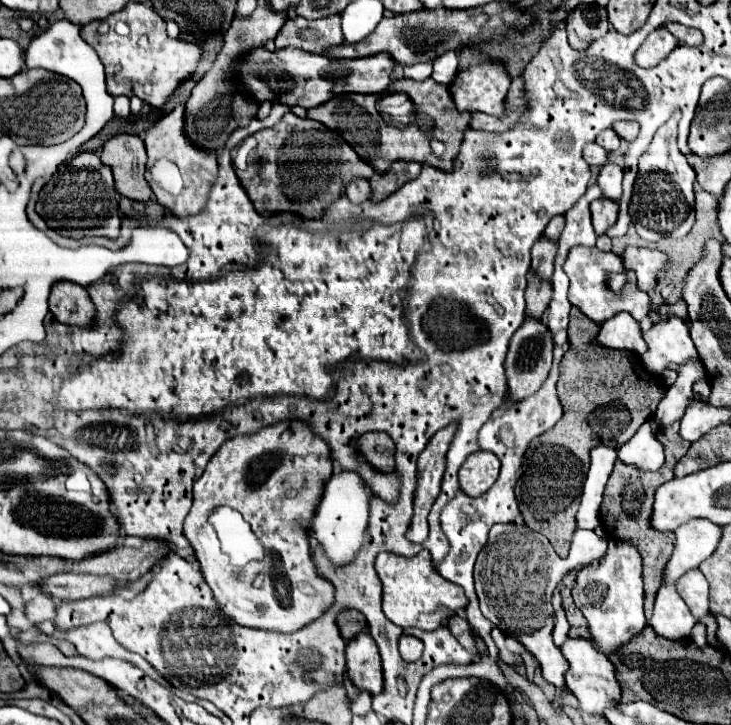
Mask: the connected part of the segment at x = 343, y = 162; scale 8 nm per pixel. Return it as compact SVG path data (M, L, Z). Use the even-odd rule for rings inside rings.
M291 111L285 113L275 127L261 129L253 137L257 145L249 153L247 171L237 171L237 177L261 213L291 211L303 217L317 217L331 201L343 195L349 179L371 179L375 173L337 131L323 123L301 119Z

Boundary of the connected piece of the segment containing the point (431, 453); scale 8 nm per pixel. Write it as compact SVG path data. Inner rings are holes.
M457 423L447 425L445 429L437 431L425 451L417 459L417 487L415 487L415 501L413 501L413 519L407 531L407 539L411 543L423 543L429 535L427 515L431 505L439 497L441 479L445 473L445 455L457 433Z

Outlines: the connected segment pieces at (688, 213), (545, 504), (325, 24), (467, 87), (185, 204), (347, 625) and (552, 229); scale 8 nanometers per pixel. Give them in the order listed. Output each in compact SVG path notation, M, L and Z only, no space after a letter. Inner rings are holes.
M675 111L671 119L661 125L649 145L649 149L639 157L639 171L635 191L629 203L629 215L637 233L645 241L659 241L663 237L679 239L689 233L695 221L695 191L693 183L697 173L687 163L687 157L677 147L677 123L681 111Z
M571 309L571 321L569 321L569 351L565 353L561 361L561 375L557 381L557 393L563 405L563 419L549 431L549 435L541 435L541 443L557 443L557 447L529 447L523 461L523 475L517 481L517 499L521 515L529 529L535 529L543 533L551 545L555 547L559 557L565 557L569 553L571 535L577 529L575 513L581 503L583 493L583 481L589 469L589 451L601 443L607 447L621 447L635 435L635 431L653 417L653 411L657 409L657 403L665 395L665 385L659 377L649 375L641 367L641 359L633 355L631 351L621 349L609 349L601 347L597 339L599 325L593 323L589 317L583 315L581 309Z
M339 15L315 19L315 21L309 21L305 17L287 19L275 37L277 49L295 47L311 53L319 53L327 45L339 45L339 43L343 43Z
M483 59L475 67L459 71L449 91L459 111L483 111L501 117L509 83L509 73L501 63Z
M185 103L177 105L171 113L163 115L161 119L157 119L153 123L153 127L149 127L145 131L145 147L147 147L147 155L149 155L149 161L147 161L147 179L151 183L151 189L157 197L157 201L167 207L173 215L177 217L185 217L185 215L195 215L199 213L203 207L205 207L205 201L207 201L207 193L209 193L209 187L213 185L215 177L217 177L217 155L215 151L205 151L201 147L197 147L193 141L189 141L189 137L185 135ZM159 159L169 159L173 161L179 171L181 171L181 179L183 179L183 189L179 193L171 193L167 191L161 183L157 183L153 179L153 167Z
M347 609L339 615L339 631L345 641L351 641L361 629L367 629L367 623L365 623L365 615L361 615L359 611Z
M557 215L553 221L549 221L547 231L543 235L553 239L553 241L557 241L557 237L561 235L561 227L565 227L565 215Z

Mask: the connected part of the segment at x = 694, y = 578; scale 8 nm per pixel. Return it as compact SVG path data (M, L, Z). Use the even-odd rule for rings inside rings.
M699 569L687 571L681 575L681 579L677 579L677 593L687 603L697 621L709 613L709 585Z

